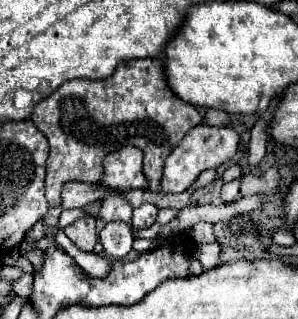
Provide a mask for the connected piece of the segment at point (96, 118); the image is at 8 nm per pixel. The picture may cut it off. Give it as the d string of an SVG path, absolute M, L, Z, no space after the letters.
M138 58L138 60L120 62L112 76L104 80L88 80L88 78L68 80L60 88L56 88L50 94L50 98L44 98L34 106L34 114L30 116L30 120L50 142L50 158L48 158L48 168L46 168L46 198L50 206L60 204L60 190L64 182L70 182L70 180L82 180L90 184L100 182L104 154L108 154L110 150L118 150L126 144L132 144L144 150L144 174L150 182L148 190L156 194L160 192L158 184L162 178L166 156L184 138L184 134L190 128L202 122L202 116L204 116L202 108L186 104L178 96L172 94L172 90L168 88L164 80L162 70L164 66L160 58Z

